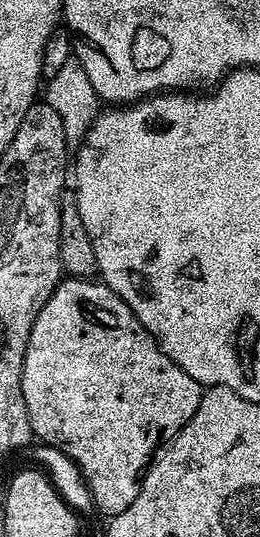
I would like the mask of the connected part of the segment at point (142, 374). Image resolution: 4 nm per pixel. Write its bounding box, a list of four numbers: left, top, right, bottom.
[21,276,203,516]

